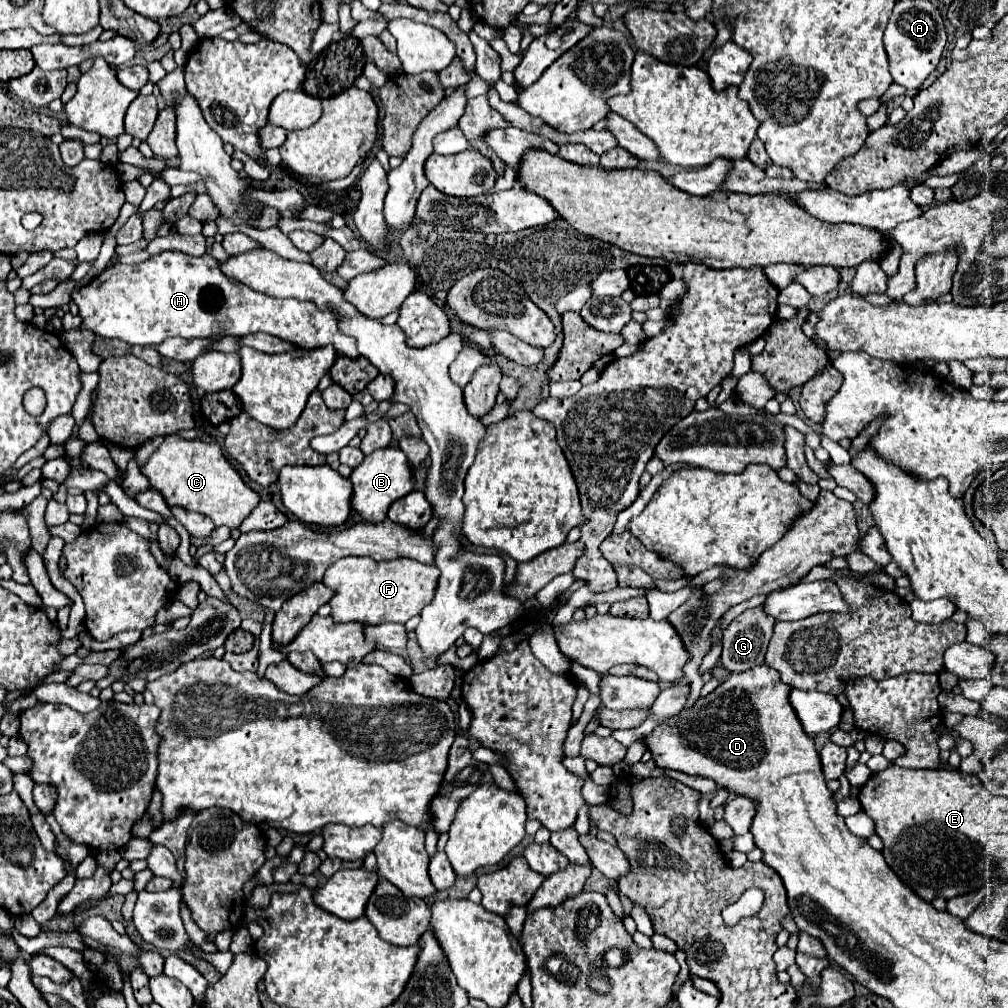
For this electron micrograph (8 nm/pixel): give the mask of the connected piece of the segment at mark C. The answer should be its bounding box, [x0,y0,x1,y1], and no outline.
[141,436,259,528]

